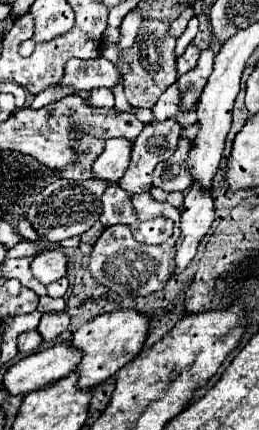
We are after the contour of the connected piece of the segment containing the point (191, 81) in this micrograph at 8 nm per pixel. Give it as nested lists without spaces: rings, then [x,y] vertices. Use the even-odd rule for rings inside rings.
[[[197,64],[191,72],[179,76],[177,86],[179,86],[179,92],[181,92],[179,108],[181,108],[181,112],[187,112],[197,104],[197,100],[203,92],[203,88],[201,88],[201,64]]]

